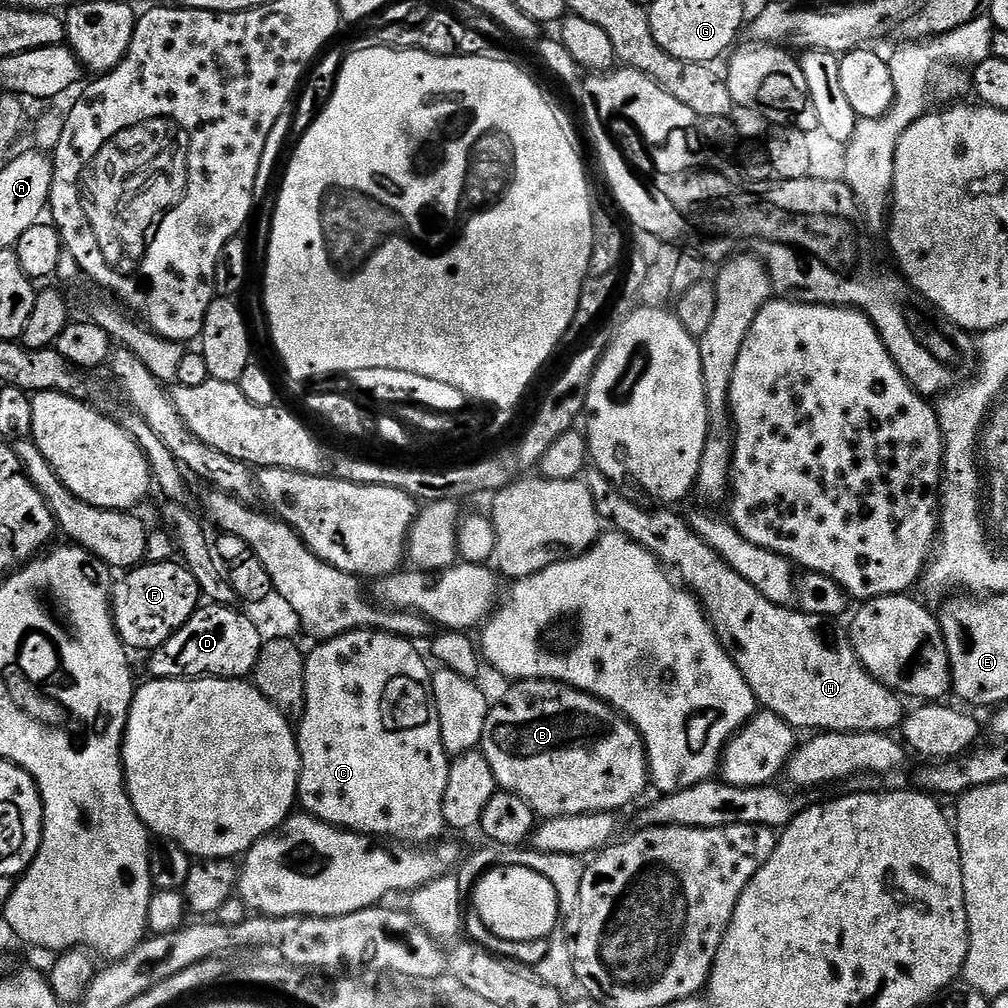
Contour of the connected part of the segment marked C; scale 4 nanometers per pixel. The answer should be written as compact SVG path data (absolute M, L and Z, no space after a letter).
M361 630L347 632L315 645L313 652L306 656L306 710L304 719L298 724L298 743L300 746L300 786L298 804L307 815L318 820L325 820L336 828L349 832L362 832L366 836L391 838L413 846L428 846L439 841L446 832L442 802L446 798L446 778L450 757L444 749L442 730L438 722L438 710L432 697L432 672L428 668L429 661L419 652L417 645L407 636L395 636L393 632L379 630Z

